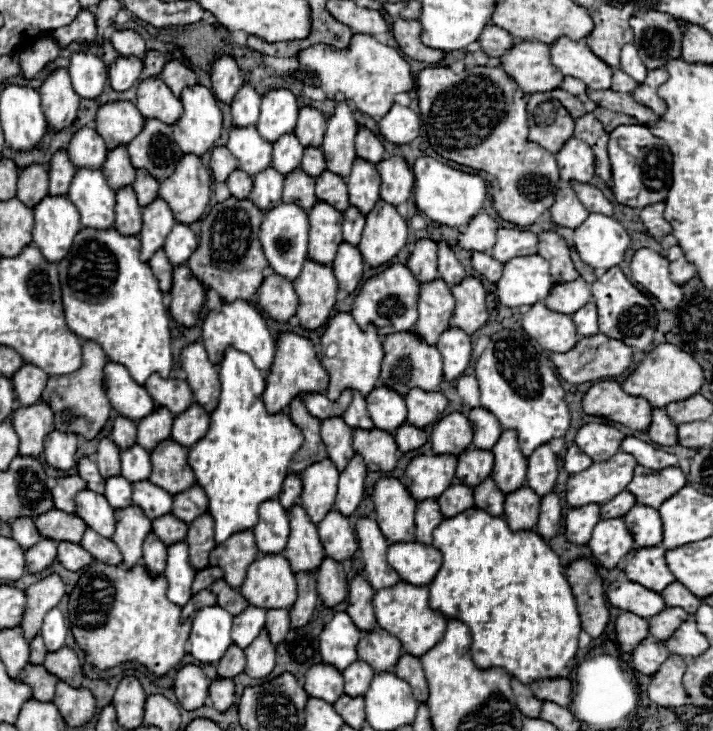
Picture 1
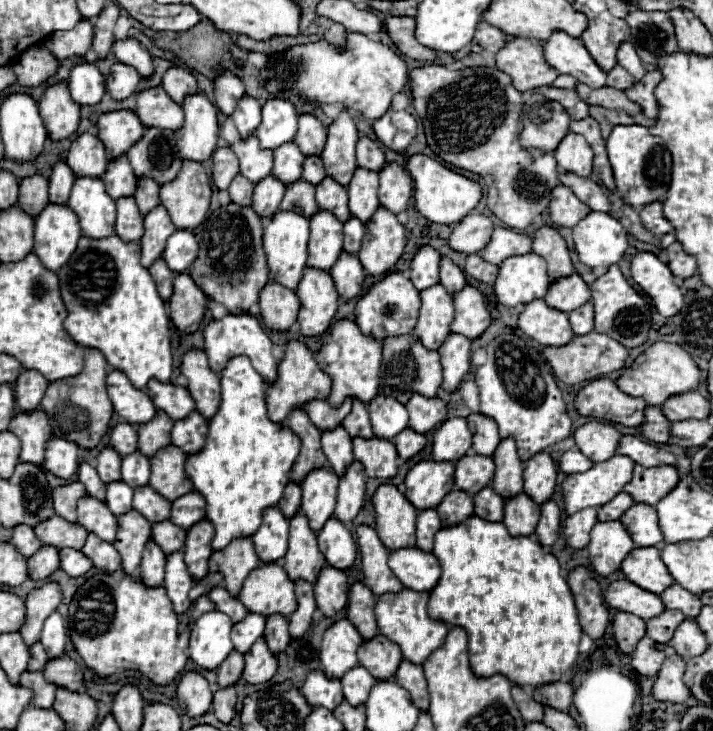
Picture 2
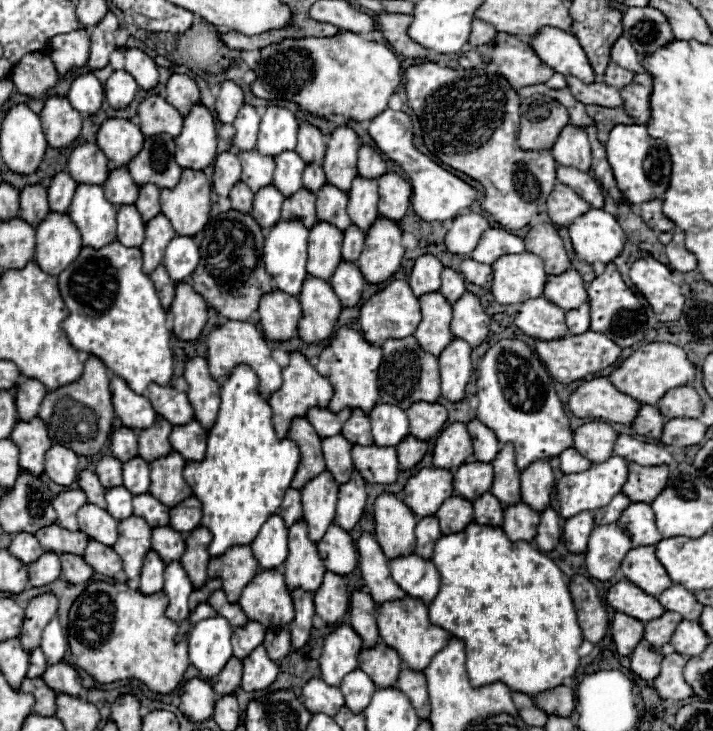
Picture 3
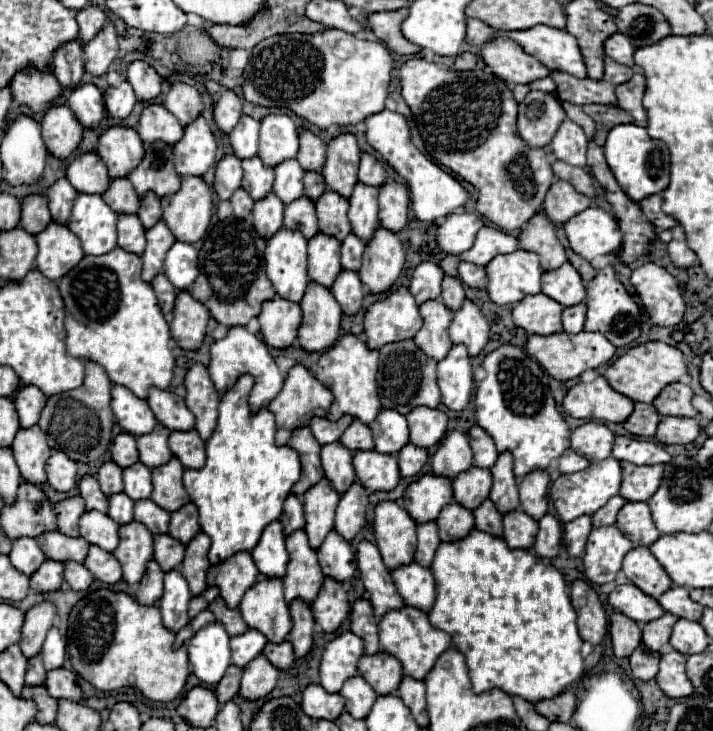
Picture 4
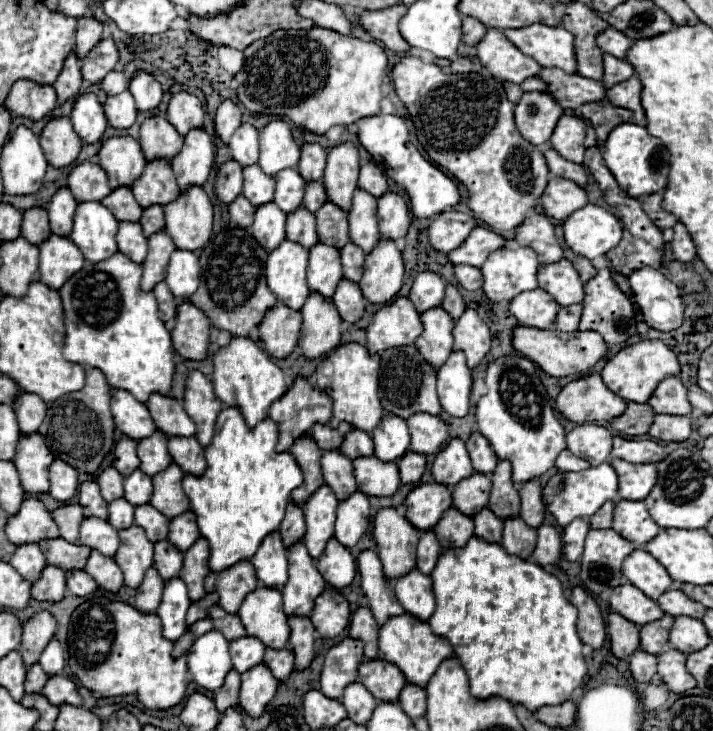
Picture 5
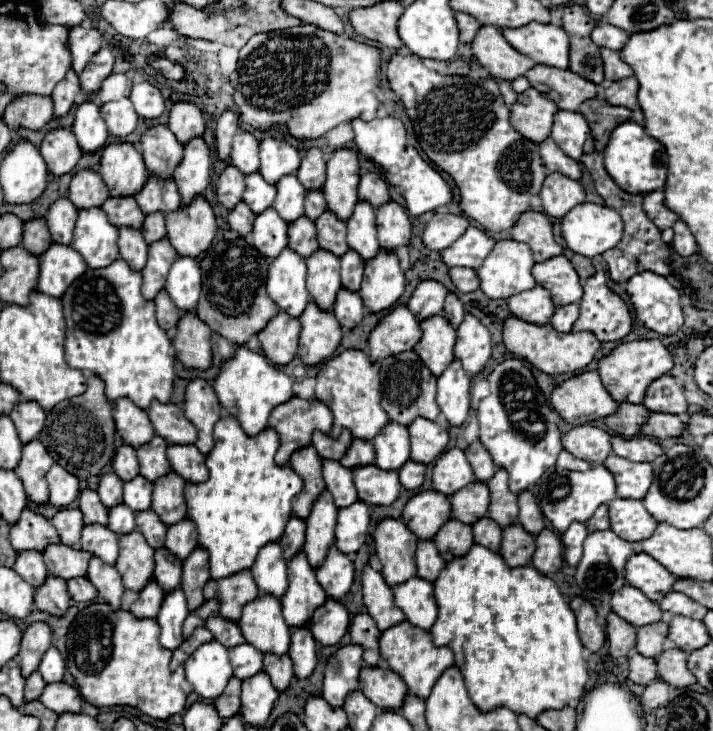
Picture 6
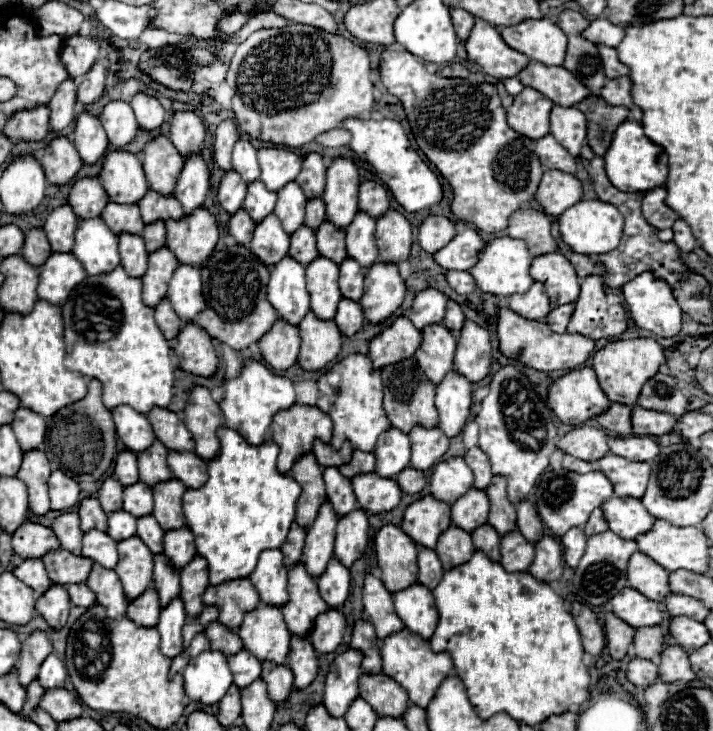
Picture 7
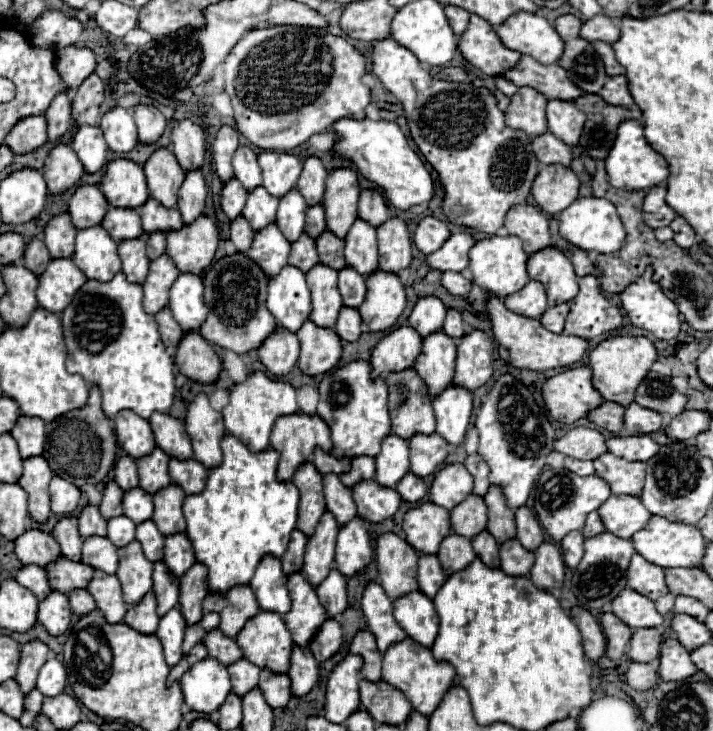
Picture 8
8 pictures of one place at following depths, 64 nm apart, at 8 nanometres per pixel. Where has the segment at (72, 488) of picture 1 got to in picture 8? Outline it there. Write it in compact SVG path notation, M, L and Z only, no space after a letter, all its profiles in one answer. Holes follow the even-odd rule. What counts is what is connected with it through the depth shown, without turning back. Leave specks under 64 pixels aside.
M62 518L52 530L52 536L60 544L60 552L70 560L82 558L82 536L78 532L78 518Z

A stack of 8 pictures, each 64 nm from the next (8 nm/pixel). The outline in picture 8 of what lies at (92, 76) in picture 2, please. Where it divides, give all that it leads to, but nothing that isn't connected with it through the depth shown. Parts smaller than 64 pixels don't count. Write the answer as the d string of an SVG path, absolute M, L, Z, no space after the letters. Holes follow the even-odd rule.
M80 124L72 148L76 150L76 156L80 158L86 172L98 172L108 162L108 146L104 140L104 134L94 124Z

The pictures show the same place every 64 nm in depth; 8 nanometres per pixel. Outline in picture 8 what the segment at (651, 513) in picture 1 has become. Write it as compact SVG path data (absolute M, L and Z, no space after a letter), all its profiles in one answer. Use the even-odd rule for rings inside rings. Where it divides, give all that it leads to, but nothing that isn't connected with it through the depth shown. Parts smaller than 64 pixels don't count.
M610 496L598 508L598 514L606 532L612 532L618 538L632 538L650 520L650 512L636 496Z

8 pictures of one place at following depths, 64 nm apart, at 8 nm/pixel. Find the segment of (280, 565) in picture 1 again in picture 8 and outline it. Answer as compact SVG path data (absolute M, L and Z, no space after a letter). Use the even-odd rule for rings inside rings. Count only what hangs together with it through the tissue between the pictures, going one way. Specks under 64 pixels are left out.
M260 610L248 620L236 642L252 664L266 666L272 672L288 672L292 636L278 612Z

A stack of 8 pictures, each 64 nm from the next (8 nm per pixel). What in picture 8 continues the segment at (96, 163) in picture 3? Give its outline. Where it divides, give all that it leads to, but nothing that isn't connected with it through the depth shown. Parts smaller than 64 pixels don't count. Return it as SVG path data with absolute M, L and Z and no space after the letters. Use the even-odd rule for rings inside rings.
M84 184L74 190L68 212L72 216L72 224L80 230L80 228L100 224L104 214L108 212L108 208L110 208L110 204L104 198L102 190L98 186Z

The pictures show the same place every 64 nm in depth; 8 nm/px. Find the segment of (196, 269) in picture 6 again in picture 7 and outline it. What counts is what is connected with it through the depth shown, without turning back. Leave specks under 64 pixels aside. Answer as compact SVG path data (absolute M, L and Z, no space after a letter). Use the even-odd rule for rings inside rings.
M178 264L172 280L168 282L166 296L180 320L194 322L196 316L204 310L200 270L192 264Z

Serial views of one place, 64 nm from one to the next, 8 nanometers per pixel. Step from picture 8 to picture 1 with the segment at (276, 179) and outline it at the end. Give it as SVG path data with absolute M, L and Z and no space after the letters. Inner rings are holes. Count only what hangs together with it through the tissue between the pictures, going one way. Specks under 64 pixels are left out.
M272 88L262 96L258 130L268 142L276 142L282 134L292 132L298 118L296 96L286 88Z

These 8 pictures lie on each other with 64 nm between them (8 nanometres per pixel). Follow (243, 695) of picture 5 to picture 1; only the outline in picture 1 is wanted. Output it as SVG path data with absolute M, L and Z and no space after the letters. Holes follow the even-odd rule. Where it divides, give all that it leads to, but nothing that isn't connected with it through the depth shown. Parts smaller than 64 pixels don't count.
M266 628L260 630L260 636L256 636L256 640L244 652L246 652L244 672L250 678L264 678L272 672L276 654L274 654L274 644L270 642L270 636L268 636Z

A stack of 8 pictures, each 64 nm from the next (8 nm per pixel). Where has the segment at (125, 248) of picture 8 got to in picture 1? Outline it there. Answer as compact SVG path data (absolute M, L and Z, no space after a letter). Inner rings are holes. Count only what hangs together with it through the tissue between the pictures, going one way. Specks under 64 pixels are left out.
M132 186L116 190L116 220L114 228L124 236L140 234L142 226L142 206L136 200Z

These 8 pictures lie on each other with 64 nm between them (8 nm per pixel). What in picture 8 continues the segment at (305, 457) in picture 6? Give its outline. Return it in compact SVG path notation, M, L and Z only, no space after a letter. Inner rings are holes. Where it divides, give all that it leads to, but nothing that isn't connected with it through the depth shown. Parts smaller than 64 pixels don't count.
M304 462L298 468L298 472L294 472L292 482L300 490L300 516L296 520L296 528L300 528L306 536L310 536L326 508L322 474L316 470L312 462Z

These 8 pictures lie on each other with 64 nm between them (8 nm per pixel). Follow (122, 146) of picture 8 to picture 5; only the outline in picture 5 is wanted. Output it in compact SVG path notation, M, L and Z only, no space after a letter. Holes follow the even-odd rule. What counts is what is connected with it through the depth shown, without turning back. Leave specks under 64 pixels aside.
M124 90L118 96L110 96L104 102L104 116L114 128L128 128L136 120L136 102L130 90Z

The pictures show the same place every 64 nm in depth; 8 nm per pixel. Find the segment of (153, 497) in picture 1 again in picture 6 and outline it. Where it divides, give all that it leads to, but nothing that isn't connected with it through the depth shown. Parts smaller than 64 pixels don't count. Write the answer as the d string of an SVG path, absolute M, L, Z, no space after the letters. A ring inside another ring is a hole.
M152 508L148 512L136 512L136 530L140 530L144 534L146 542L152 548L164 546L168 526L160 520L160 516L156 516L156 512L152 512Z

